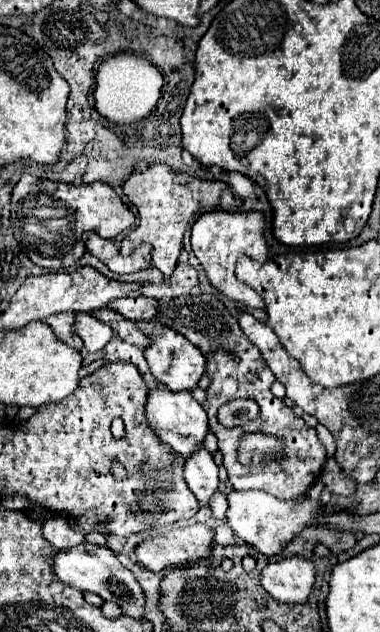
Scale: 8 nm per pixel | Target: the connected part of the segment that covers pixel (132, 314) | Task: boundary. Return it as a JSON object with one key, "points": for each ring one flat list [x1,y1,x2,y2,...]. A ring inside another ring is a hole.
{"points":[[126,296,126,298,118,298,110,302,108,308,122,314,130,322,138,322,138,320,148,322,156,314,156,300,146,296]]}

